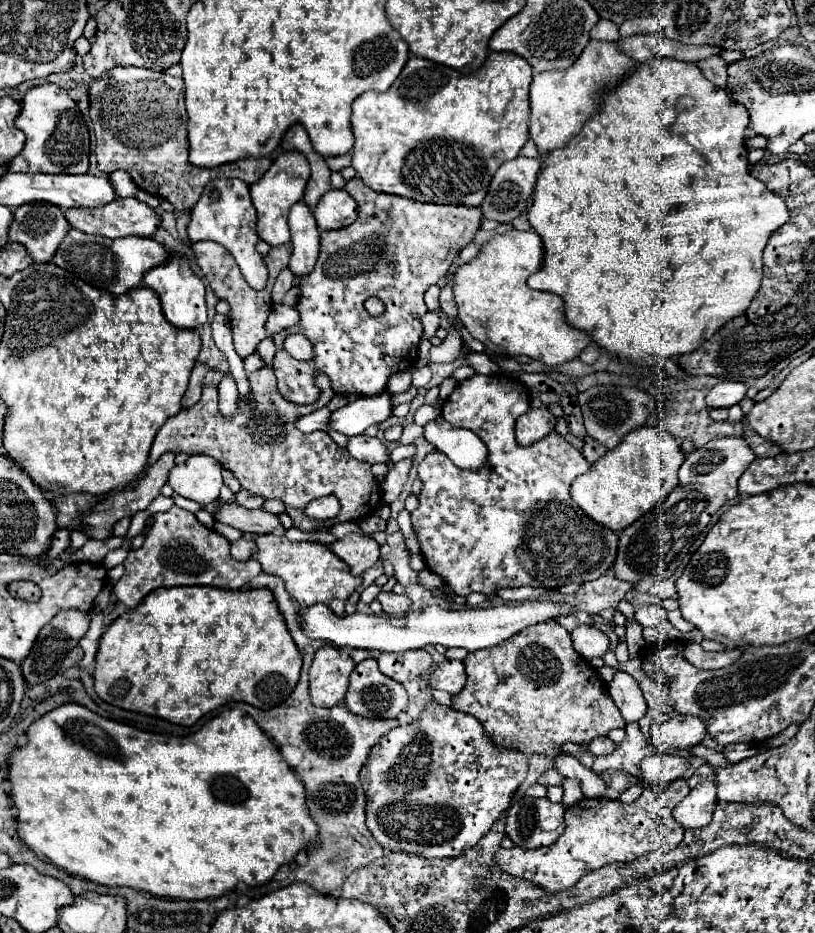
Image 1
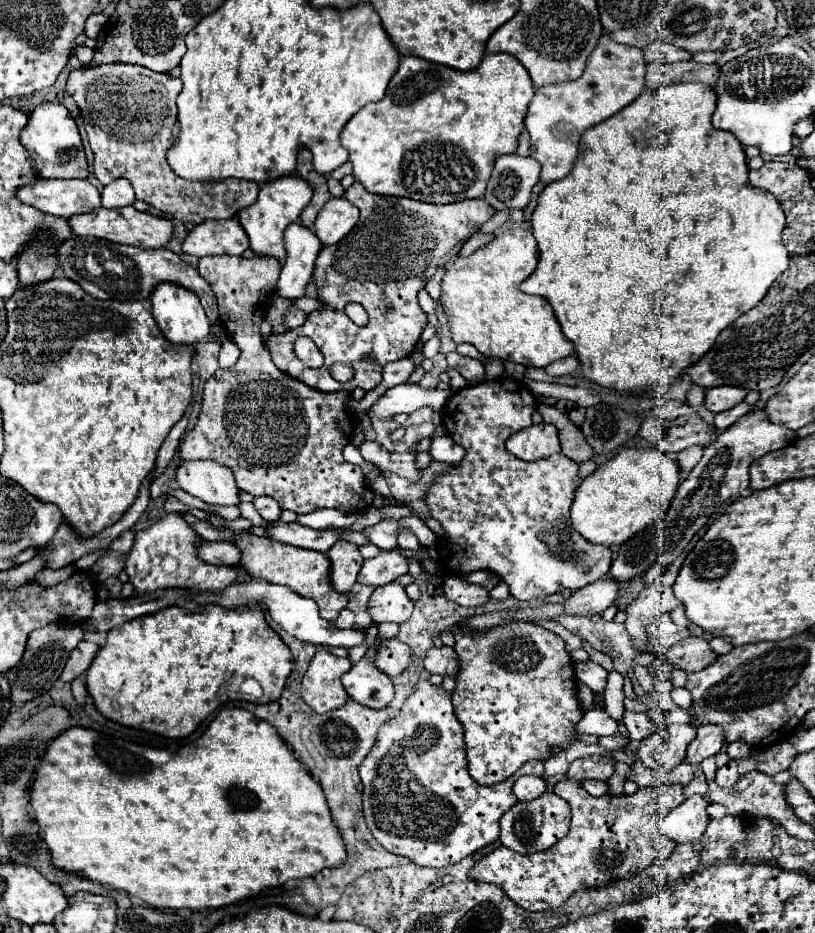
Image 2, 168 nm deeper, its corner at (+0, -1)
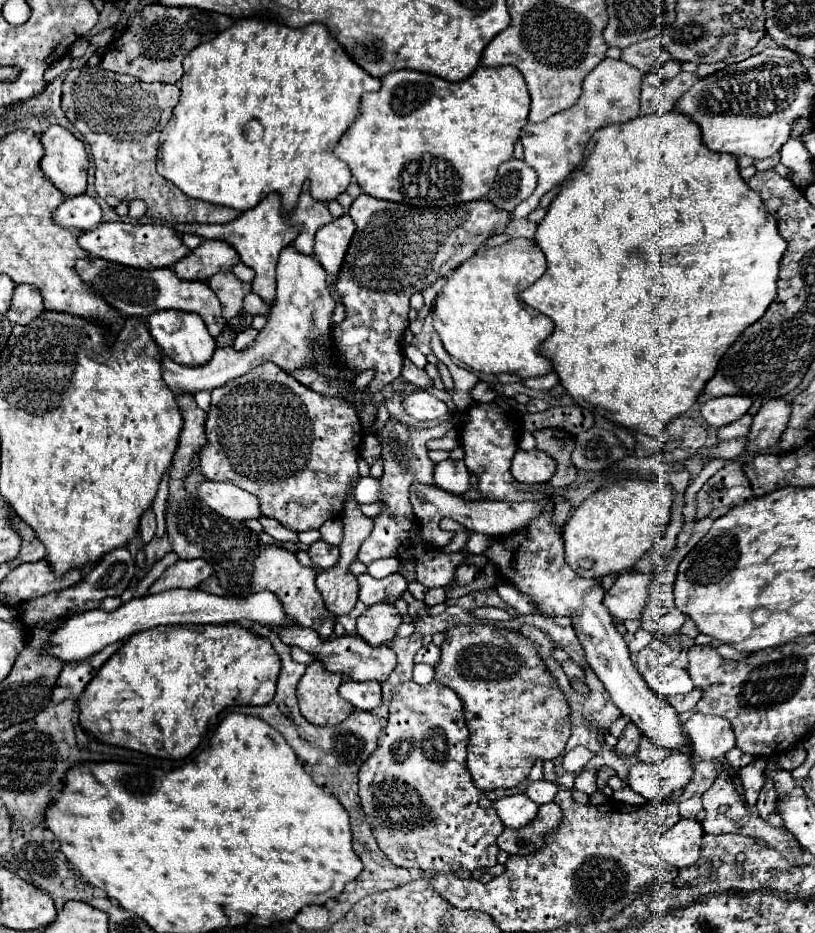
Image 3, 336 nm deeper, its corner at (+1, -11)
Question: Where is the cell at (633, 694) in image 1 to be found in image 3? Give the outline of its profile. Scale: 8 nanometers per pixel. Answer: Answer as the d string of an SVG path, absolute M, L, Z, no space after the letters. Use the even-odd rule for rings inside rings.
M642 735L640 749L638 749L638 755L636 757L642 763L662 763L668 757L668 751L664 751L662 747L654 747L654 743L650 743L650 739L646 739Z

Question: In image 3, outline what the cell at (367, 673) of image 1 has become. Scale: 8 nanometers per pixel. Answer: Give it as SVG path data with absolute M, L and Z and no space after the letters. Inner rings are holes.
M346 681L340 685L340 695L362 711L376 709L382 699L378 681Z

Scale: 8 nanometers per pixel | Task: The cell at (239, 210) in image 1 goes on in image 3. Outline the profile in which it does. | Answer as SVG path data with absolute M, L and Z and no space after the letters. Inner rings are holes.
M204 241L188 257L174 265L174 273L184 281L208 281L212 275L232 271L240 263L234 247L222 241Z

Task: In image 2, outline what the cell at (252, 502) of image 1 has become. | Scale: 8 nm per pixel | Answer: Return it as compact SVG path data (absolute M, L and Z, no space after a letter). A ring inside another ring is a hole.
M255 497L253 499L253 505L255 505L255 509L259 511L259 515L265 519L265 521L275 521L275 519L279 519L279 515L281 515L281 507L279 507L279 503L275 501L275 499L271 499L271 497Z

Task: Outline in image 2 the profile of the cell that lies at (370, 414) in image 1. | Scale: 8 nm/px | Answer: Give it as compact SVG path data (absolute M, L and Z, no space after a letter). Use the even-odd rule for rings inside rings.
M405 383L387 389L369 409L367 415L377 419L393 419L399 413L413 413L415 409L429 405L433 411L441 411L447 399L451 397L451 391L441 389L423 389L415 383Z

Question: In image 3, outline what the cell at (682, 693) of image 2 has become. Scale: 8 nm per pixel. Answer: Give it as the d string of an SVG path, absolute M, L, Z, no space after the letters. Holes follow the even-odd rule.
M696 713L684 723L684 731L692 743L694 759L718 759L734 747L734 731L724 717Z

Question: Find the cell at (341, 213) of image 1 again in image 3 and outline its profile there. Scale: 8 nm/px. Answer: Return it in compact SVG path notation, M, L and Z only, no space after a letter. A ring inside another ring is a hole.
M344 215L344 217L334 219L332 223L328 223L316 233L314 257L328 271L328 275L336 277L340 273L346 249L354 235L354 229L356 229L354 221L348 215Z

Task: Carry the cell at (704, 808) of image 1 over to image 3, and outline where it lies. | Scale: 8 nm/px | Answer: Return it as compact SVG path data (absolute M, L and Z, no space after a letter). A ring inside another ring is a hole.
M680 819L672 829L658 837L658 857L678 869L690 867L700 857L702 835L702 825L696 819Z

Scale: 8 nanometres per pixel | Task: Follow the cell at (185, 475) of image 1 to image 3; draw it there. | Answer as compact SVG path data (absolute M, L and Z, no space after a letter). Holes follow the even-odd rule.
M204 481L198 487L200 499L214 509L218 515L234 521L248 521L258 519L262 515L260 503L252 493L236 487L234 483L220 483L220 481Z

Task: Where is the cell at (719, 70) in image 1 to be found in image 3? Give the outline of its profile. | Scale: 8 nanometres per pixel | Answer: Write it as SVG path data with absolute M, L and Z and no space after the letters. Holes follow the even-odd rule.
M648 73L642 81L642 97L640 97L640 115L666 113L674 109L676 99L696 83L698 77L694 73L680 73L672 79L664 79L658 73Z

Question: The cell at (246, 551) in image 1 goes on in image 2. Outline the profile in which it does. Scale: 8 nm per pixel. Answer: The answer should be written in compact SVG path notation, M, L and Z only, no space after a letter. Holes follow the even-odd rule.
M205 541L199 549L199 557L213 565L229 565L235 567L241 563L241 551L237 545L227 541Z

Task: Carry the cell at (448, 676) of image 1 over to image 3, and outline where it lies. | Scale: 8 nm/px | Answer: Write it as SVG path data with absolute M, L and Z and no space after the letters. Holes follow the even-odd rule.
M430 643L430 645L424 645L416 655L414 655L414 661L416 663L428 663L428 665L436 665L438 663L438 655L440 655L440 649L434 645L434 643Z

